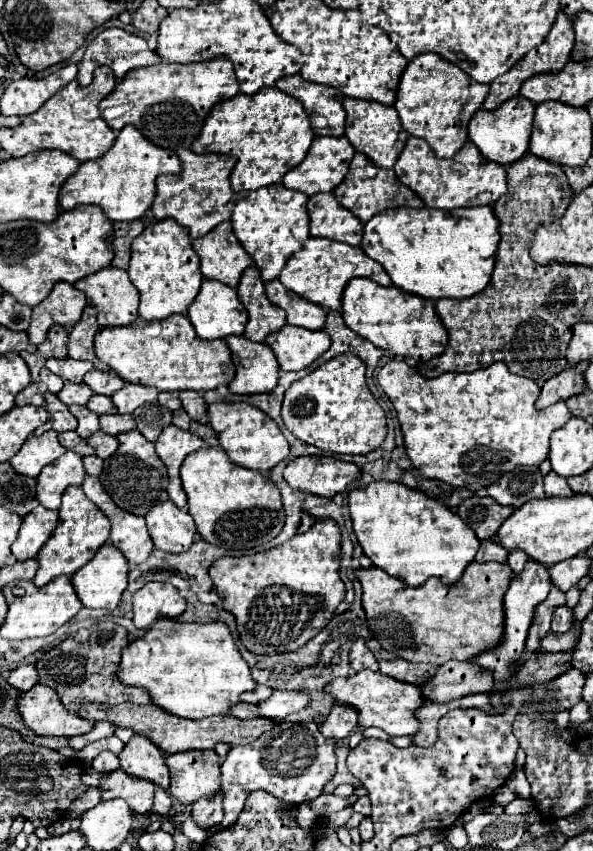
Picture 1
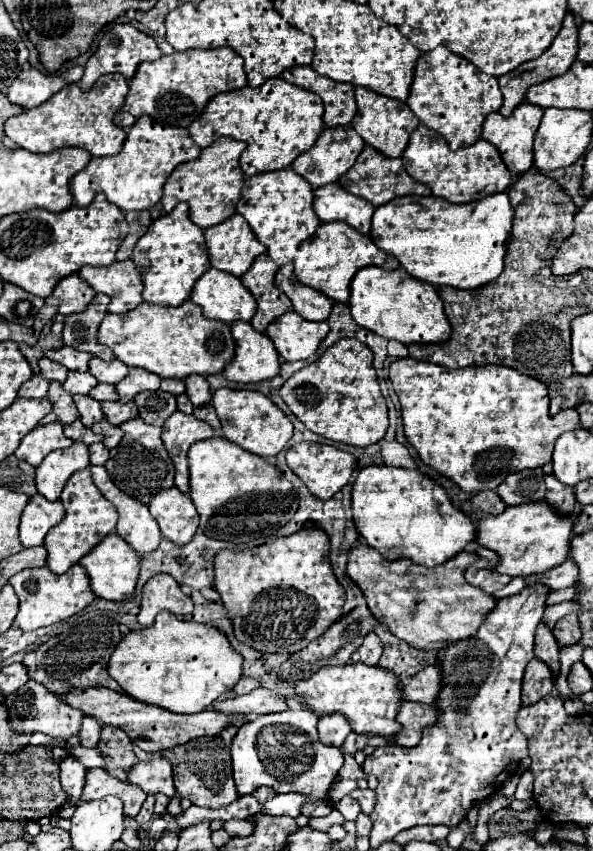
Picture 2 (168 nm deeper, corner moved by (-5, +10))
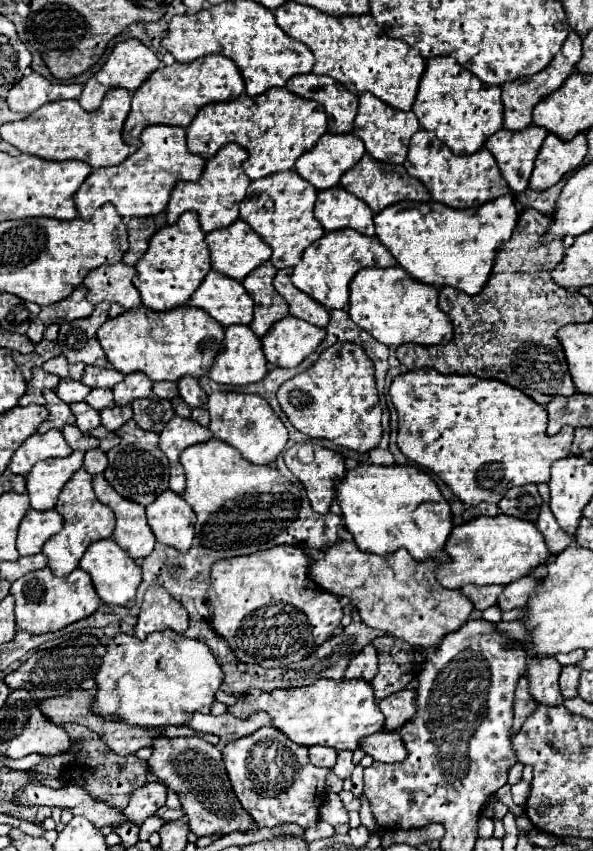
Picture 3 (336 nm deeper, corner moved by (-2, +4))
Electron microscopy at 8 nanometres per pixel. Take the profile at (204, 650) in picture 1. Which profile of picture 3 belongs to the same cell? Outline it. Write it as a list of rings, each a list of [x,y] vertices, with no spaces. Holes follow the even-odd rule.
[[[171,630],[153,632],[145,640],[117,634],[107,646],[101,668],[95,674],[97,688],[91,712],[105,720],[115,718],[139,728],[179,726],[183,720],[191,720],[195,712],[207,714],[211,710],[221,682],[223,672],[201,640],[191,640]]]

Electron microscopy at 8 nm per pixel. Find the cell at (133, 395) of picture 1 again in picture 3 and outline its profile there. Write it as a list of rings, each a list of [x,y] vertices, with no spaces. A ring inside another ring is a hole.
[[[131,372],[123,378],[123,382],[113,386],[115,404],[125,406],[131,404],[135,398],[145,398],[151,394],[151,386],[153,382],[147,376],[143,376],[143,372]]]

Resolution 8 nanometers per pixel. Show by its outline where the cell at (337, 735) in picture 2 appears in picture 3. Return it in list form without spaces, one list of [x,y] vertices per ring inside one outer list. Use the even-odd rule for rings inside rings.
[[[315,746],[309,748],[309,760],[311,764],[319,766],[319,768],[333,768],[335,760],[337,760],[337,752],[333,748],[323,748],[323,746]]]

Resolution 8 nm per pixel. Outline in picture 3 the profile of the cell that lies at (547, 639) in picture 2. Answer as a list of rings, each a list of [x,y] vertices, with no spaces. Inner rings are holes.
[[[527,660],[527,678],[529,694],[537,704],[561,706],[563,696],[559,692],[559,672],[561,664],[551,660]]]

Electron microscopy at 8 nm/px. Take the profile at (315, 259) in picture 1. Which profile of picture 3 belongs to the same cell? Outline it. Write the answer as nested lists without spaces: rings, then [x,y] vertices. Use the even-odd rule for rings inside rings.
[[[337,230],[331,234],[323,234],[315,244],[305,250],[303,260],[293,270],[291,280],[301,292],[309,294],[321,306],[325,306],[327,310],[335,310],[349,304],[349,282],[359,270],[369,266],[389,268],[395,264],[397,260],[393,258],[393,254],[377,238],[369,238],[353,230]]]

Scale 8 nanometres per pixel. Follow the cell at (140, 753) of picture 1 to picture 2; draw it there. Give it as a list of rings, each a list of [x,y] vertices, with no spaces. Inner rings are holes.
[[[154,752],[148,762],[136,760],[128,774],[128,780],[140,786],[146,794],[162,792],[168,798],[176,794],[176,788],[172,782],[172,764],[160,752]]]

